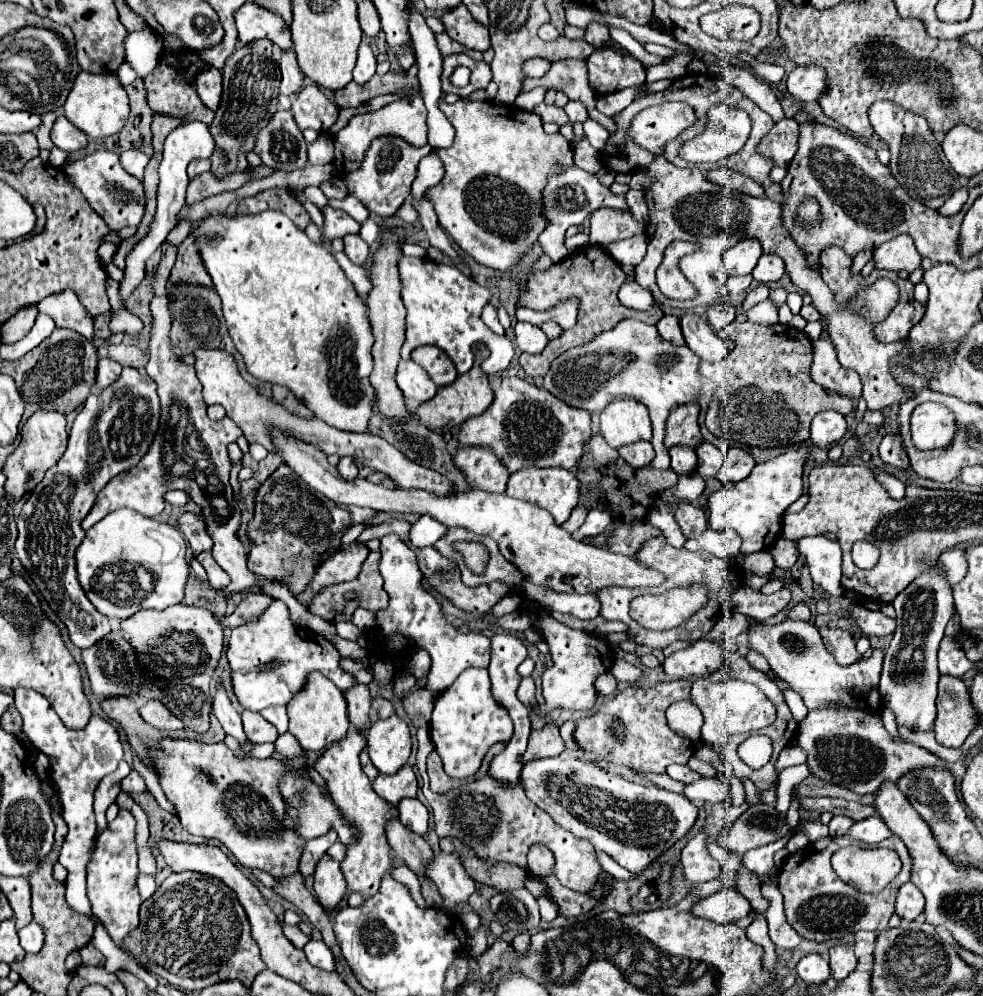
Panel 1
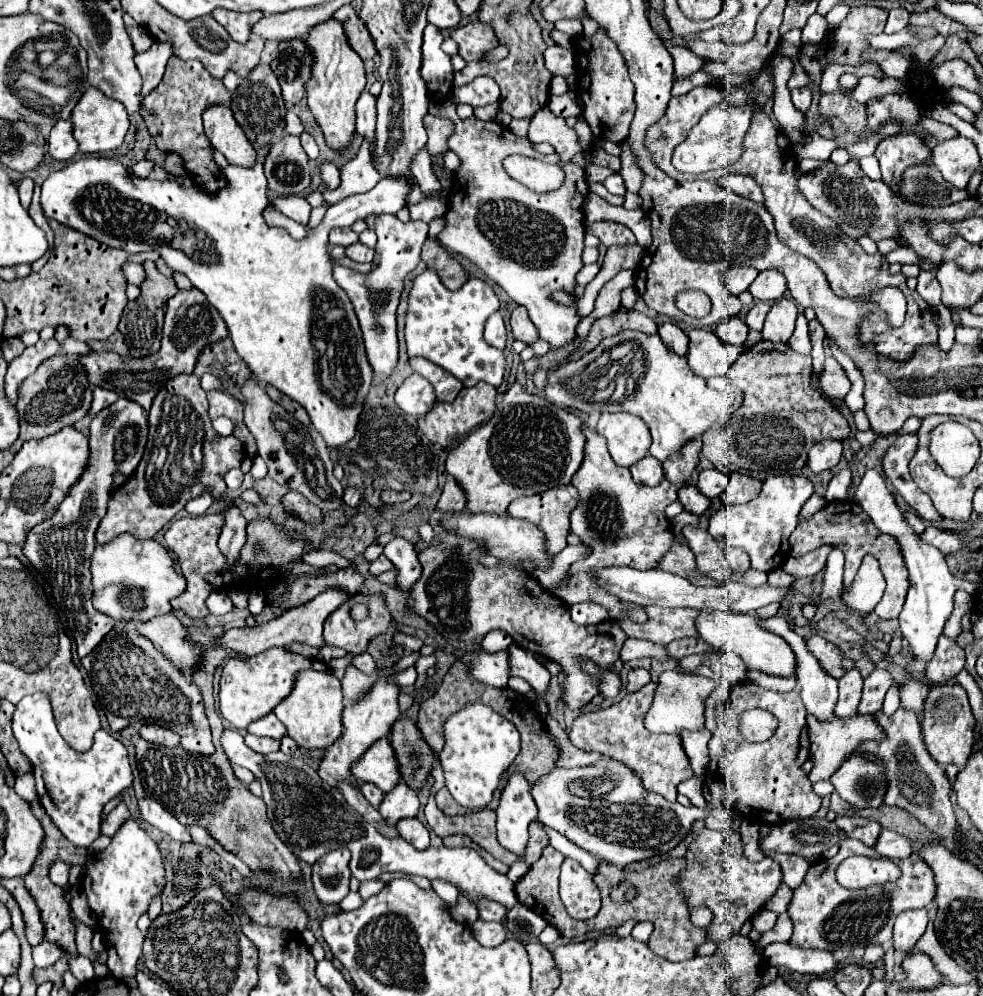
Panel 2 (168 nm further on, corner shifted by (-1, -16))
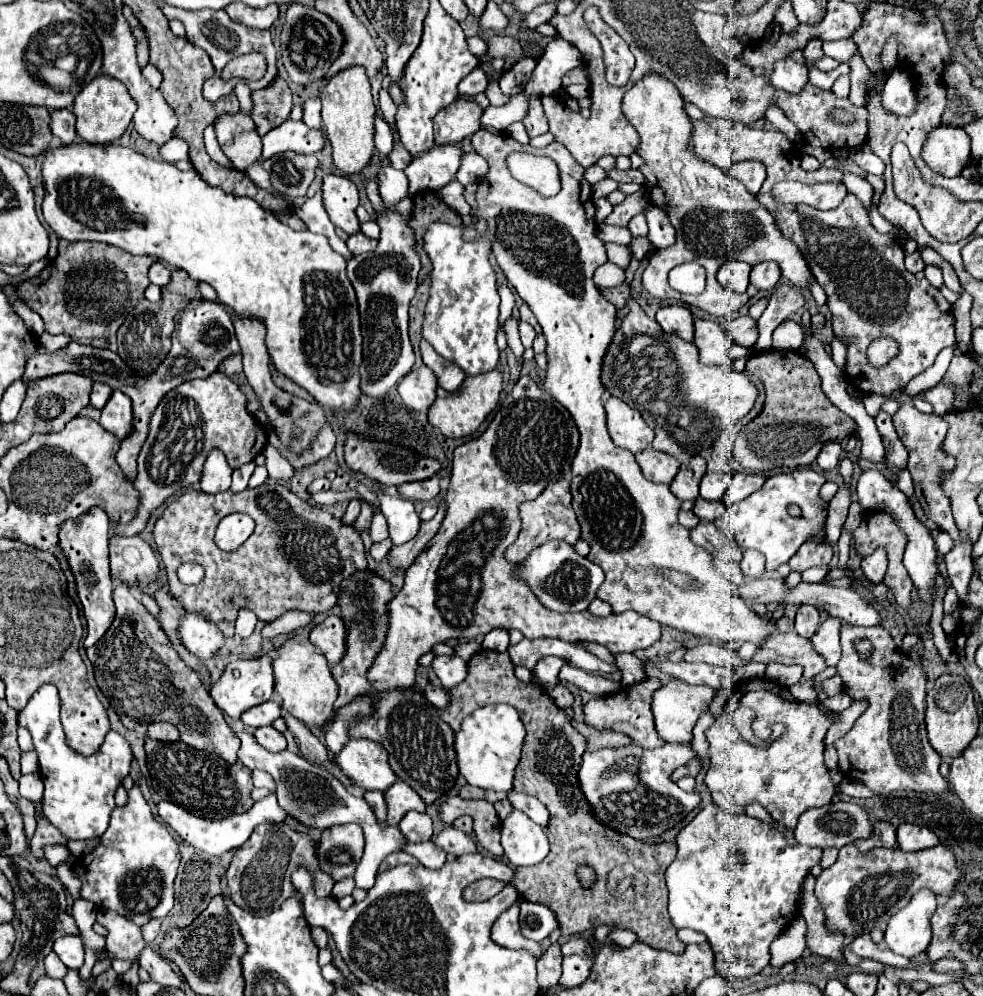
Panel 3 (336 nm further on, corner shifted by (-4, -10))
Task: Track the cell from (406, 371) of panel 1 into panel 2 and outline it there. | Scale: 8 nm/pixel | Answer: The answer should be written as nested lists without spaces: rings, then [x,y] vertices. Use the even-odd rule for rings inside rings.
[[[411,374],[395,392],[395,402],[397,406],[407,412],[409,416],[421,418],[425,416],[433,406],[435,406],[435,392],[433,386],[417,374]]]

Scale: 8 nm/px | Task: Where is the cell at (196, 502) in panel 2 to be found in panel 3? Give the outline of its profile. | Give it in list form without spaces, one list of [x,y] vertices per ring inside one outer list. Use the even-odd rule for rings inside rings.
[[[212,450],[204,462],[202,480],[200,480],[202,490],[208,494],[224,492],[230,488],[230,480],[232,480],[230,476],[232,476],[232,468],[228,466],[222,450]]]

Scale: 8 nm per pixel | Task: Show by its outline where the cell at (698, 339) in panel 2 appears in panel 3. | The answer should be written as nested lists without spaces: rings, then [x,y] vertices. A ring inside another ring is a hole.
[[[696,320],[694,326],[696,326],[694,344],[700,350],[702,362],[730,366],[736,358],[742,358],[744,354],[748,354],[748,350],[744,350],[742,346],[736,346],[736,342],[732,342],[732,338],[728,338],[728,334],[716,322]]]

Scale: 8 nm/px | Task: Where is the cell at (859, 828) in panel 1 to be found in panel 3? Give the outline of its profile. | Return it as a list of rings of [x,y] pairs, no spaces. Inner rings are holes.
[[[902,824],[898,828],[898,844],[900,844],[900,850],[904,850],[904,852],[916,852],[916,850],[926,850],[926,848],[938,846],[940,838],[926,826]]]

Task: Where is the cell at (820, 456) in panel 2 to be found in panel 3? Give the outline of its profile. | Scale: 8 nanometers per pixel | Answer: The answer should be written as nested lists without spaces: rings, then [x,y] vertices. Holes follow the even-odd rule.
[[[830,442],[830,444],[828,444],[828,446],[824,446],[824,450],[820,452],[820,456],[818,456],[816,464],[818,464],[824,472],[826,472],[826,470],[834,470],[834,468],[838,466],[838,462],[840,462],[840,454],[842,454],[840,444]]]

